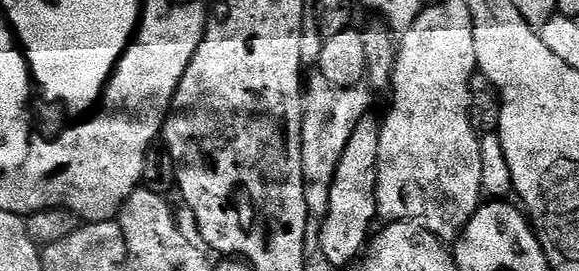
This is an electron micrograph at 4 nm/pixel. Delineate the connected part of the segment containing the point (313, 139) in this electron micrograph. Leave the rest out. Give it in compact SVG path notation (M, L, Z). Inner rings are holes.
M319 67L310 68L304 79L302 100L302 178L308 217L319 220L327 212L334 173L345 146L357 122L372 111L375 92L368 81L354 84L353 87L335 88Z

